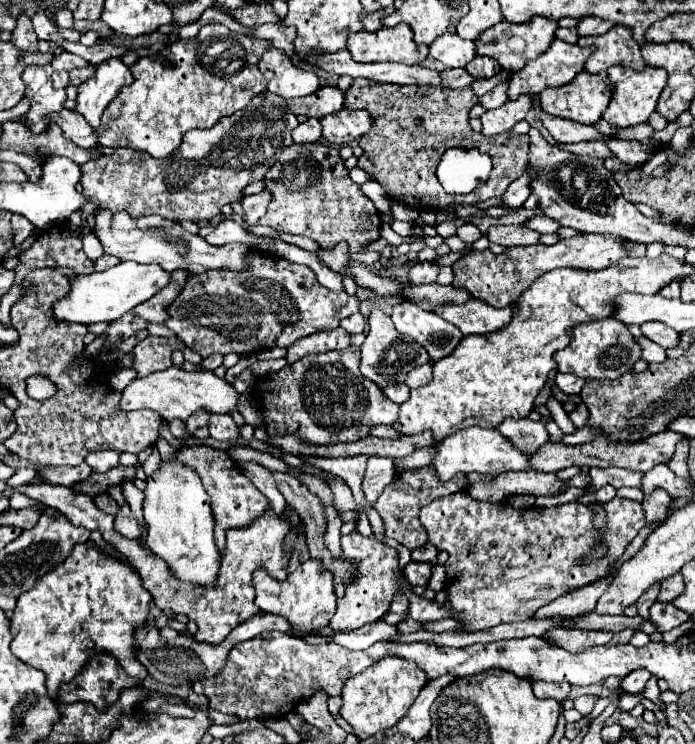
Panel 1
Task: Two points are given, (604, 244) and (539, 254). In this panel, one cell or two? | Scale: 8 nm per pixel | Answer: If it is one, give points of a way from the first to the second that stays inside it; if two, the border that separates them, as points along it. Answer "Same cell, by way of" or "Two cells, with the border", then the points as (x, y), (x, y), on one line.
Same cell, by way of (568, 258)

